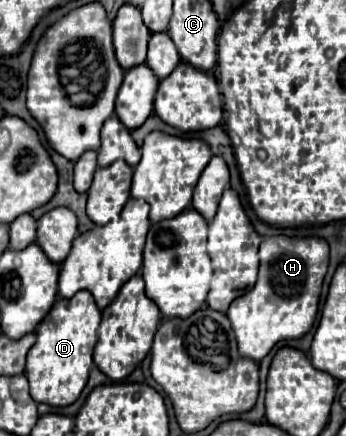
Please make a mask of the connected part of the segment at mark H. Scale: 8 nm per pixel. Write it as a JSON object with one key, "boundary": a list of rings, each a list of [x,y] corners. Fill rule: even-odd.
{"boundary":[[[268,236],[260,244],[260,272],[252,290],[230,304],[228,318],[232,322],[238,350],[244,358],[262,360],[276,342],[302,338],[314,324],[318,298],[328,270],[328,242],[324,238],[288,238]]]}

